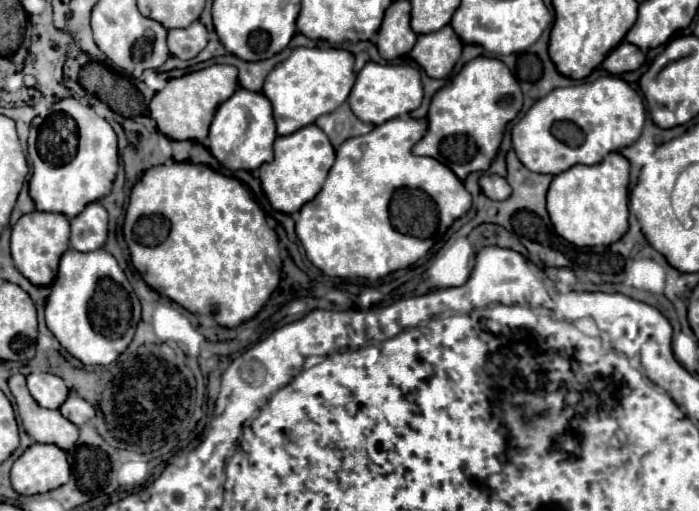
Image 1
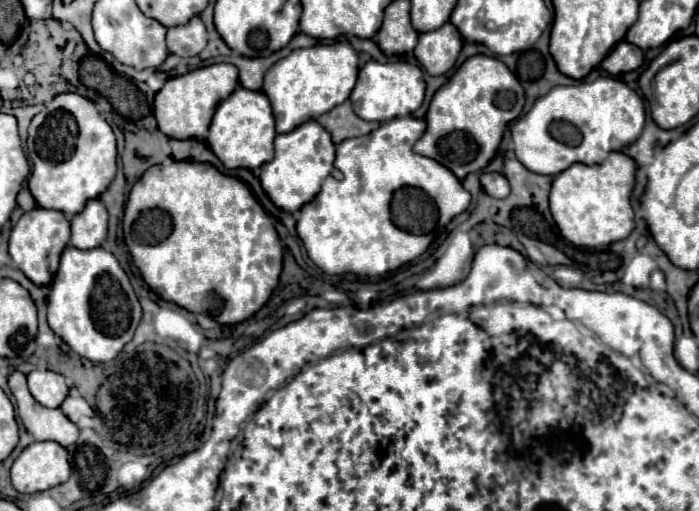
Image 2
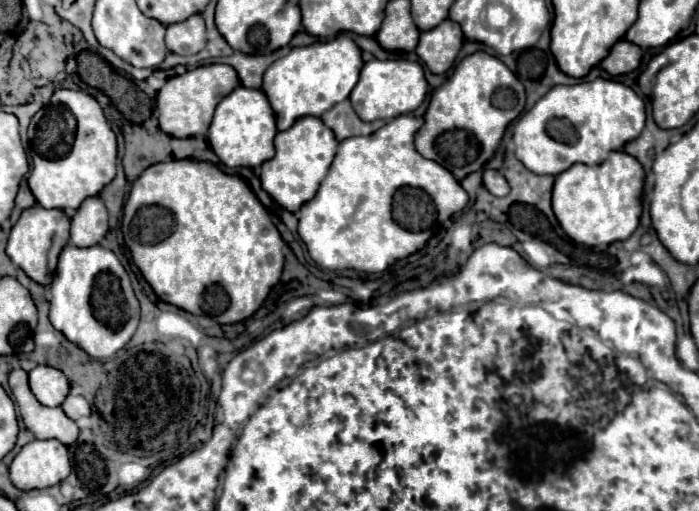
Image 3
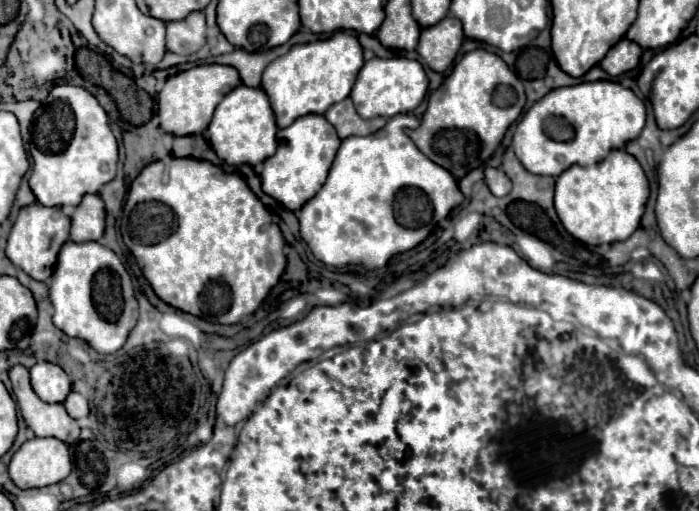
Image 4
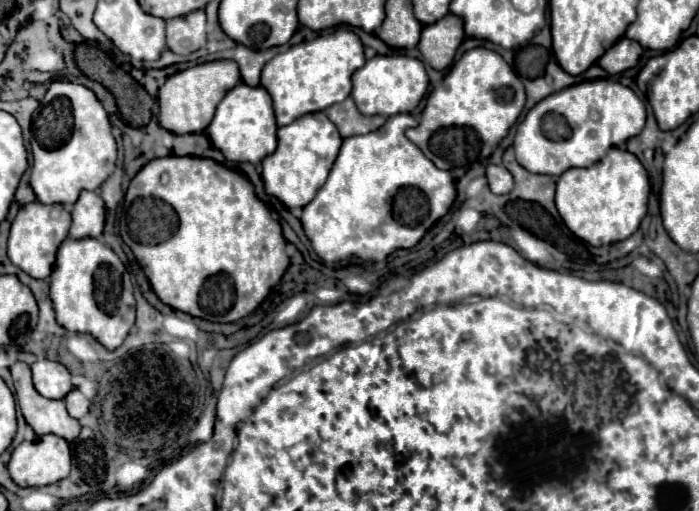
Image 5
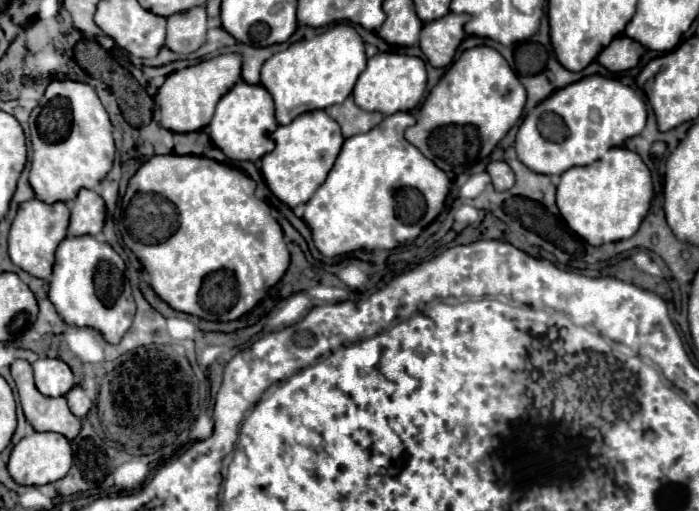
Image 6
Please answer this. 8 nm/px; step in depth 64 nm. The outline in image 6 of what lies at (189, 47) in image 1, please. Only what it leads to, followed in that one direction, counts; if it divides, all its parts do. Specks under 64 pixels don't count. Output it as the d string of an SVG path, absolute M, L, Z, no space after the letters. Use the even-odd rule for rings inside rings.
M190 8L176 16L168 16L166 46L178 54L196 52L206 42L206 8Z

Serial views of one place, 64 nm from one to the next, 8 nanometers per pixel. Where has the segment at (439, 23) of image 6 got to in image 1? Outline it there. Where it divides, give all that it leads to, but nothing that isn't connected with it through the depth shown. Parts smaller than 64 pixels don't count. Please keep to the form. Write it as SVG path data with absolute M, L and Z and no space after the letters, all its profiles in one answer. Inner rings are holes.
M444 26L430 34L420 34L410 56L424 68L430 78L444 78L462 54L462 40L452 26Z

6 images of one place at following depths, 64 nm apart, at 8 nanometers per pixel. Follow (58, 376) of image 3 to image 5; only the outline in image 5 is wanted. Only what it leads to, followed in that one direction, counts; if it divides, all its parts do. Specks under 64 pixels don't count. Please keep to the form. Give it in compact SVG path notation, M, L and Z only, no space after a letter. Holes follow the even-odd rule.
M38 360L38 362L32 364L32 376L34 376L36 390L44 398L60 400L74 388L68 368L64 364L60 364L60 362Z

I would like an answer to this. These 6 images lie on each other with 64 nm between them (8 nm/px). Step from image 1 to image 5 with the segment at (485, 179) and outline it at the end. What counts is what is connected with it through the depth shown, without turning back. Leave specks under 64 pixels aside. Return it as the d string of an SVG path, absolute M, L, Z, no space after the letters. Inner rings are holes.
M488 164L486 166L486 178L488 178L488 184L490 184L490 190L494 194L508 194L514 186L514 180L512 180L512 174L500 164Z

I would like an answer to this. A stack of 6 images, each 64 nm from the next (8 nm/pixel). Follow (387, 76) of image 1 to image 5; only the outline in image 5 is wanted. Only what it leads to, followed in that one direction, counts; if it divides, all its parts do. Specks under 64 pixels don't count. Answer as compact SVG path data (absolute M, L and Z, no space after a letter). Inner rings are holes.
M376 54L370 58L364 68L360 68L354 78L354 88L352 88L352 98L362 114L382 114L382 116L394 116L400 112L412 112L420 100L424 98L428 90L428 76L424 70L424 64L418 58L410 56L380 56Z

